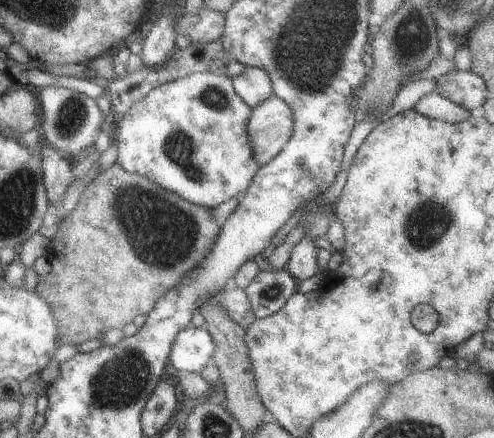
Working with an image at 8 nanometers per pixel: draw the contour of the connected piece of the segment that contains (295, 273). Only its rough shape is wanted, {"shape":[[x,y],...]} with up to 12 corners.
{"shape":[[302,237],[284,268],[298,282],[319,274],[318,250],[312,237]]}

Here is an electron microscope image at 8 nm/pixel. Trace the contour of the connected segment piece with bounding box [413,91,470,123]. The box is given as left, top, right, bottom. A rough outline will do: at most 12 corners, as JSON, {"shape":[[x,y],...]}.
{"shape":[[434,91],[421,96],[413,109],[428,118],[459,123],[467,108]]}

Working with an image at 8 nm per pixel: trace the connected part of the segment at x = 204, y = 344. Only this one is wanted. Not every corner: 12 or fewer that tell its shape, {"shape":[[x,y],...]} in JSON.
{"shape":[[188,325],[174,339],[175,371],[200,373],[215,346],[205,327]]}

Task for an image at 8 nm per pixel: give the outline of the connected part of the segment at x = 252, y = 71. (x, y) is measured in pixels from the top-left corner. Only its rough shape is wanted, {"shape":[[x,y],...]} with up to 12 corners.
{"shape":[[246,67],[231,79],[252,108],[273,94],[264,69]]}

